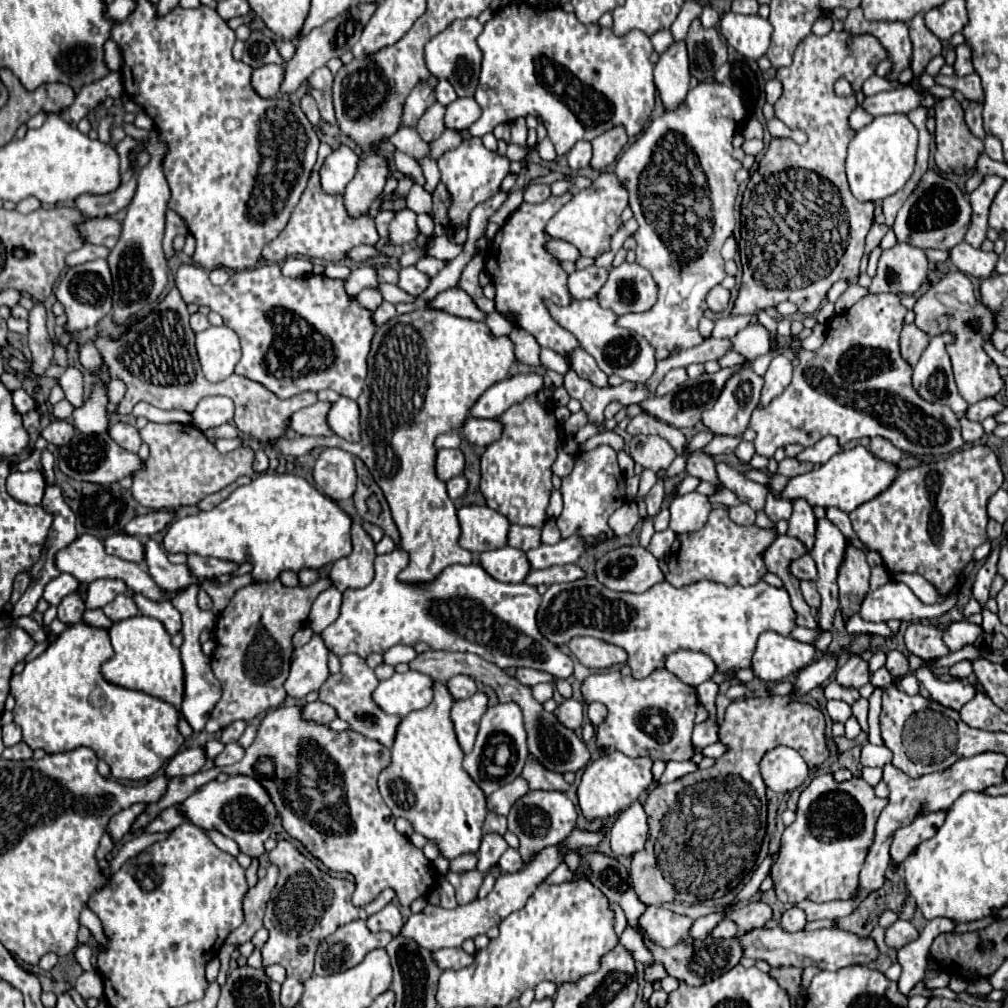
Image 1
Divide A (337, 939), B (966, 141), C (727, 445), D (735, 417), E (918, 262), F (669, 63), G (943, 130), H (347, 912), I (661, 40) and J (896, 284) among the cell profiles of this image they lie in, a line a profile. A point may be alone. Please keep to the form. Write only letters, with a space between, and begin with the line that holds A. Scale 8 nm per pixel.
A
B G
C
D
E J
F
H
I

